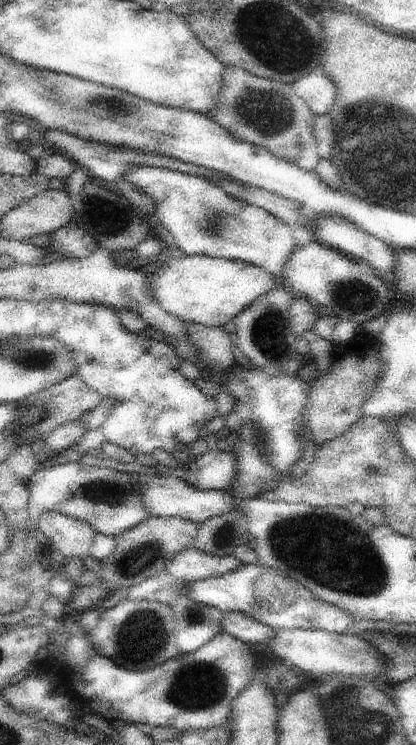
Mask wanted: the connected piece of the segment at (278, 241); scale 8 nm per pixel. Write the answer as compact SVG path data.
M132 166L124 178L152 198L160 219L159 223L164 226L164 230L170 236L168 242L174 243L188 255L206 255L250 262L250 264L256 264L256 266L268 270L274 276L281 277L288 258L296 250L297 244L291 227L285 221L278 220L273 214L259 206L230 196L222 186L218 186L206 178L182 174L160 166Z

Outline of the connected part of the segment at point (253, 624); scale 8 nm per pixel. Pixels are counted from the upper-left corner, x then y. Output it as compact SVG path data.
M225 611L222 617L222 628L234 638L240 638L242 642L251 646L254 644L268 645L274 634L272 627L244 614L244 612Z

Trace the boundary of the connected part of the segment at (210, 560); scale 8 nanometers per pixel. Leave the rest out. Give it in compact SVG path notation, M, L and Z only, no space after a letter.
M190 546L178 552L170 560L170 564L166 564L165 570L178 581L194 582L212 576L224 576L228 572L234 572L238 566L240 562L233 554L220 558L204 550L198 550L196 546Z

